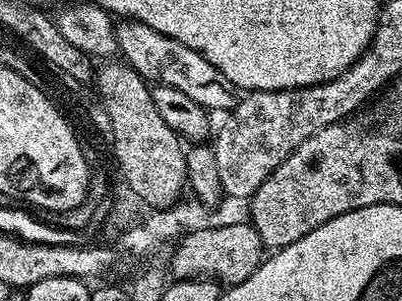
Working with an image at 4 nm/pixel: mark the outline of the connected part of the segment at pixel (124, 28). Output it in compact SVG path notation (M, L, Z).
M131 20L117 21L116 49L119 57L133 66L149 84L159 83L162 86L178 88L178 92L190 96L194 104L209 112L232 112L237 109L237 91L230 84L230 80L226 80L226 76L222 76L222 72L214 68L210 60L206 60L206 56L194 52L194 48L186 48L186 44L178 44L178 40L170 40L170 36L162 36L162 32L156 32L146 24Z

